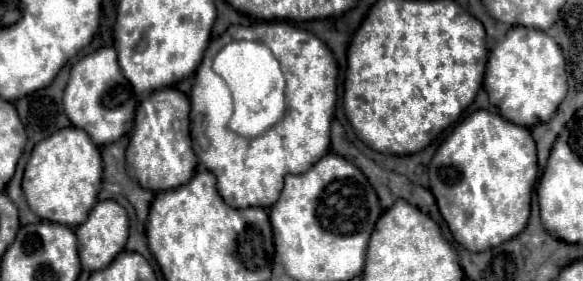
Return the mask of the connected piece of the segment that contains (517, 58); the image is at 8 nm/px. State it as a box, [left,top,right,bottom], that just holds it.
[483,26,567,128]

